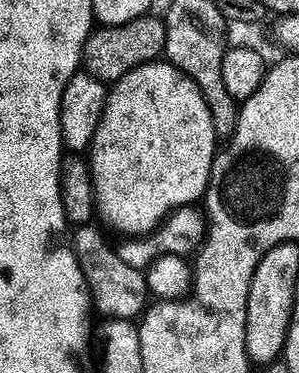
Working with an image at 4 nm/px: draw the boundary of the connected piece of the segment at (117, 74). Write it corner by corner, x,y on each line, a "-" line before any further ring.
154,16
132,19
132,23
95,28
82,48
81,68
91,73
97,81
113,83
128,75
128,71
159,60
166,48
166,23
161,16

